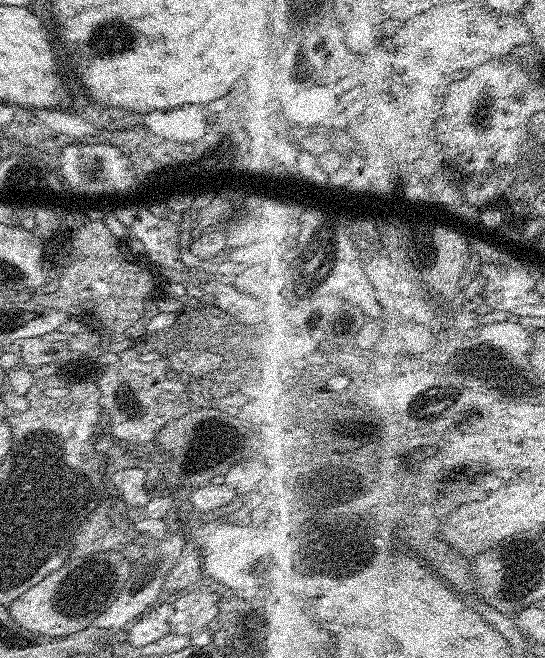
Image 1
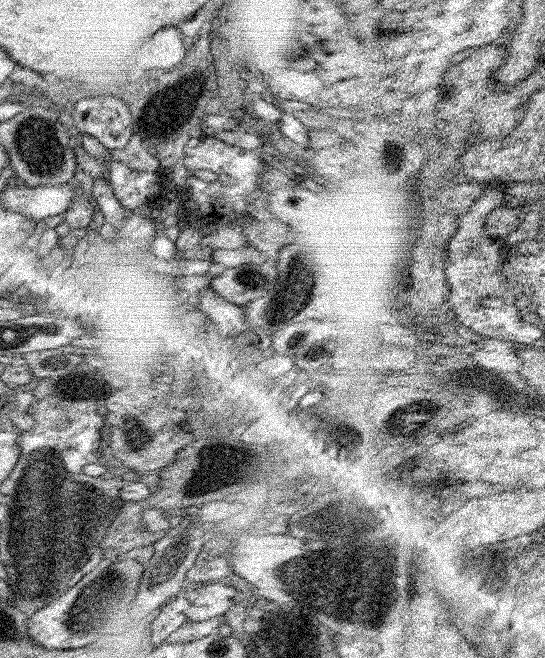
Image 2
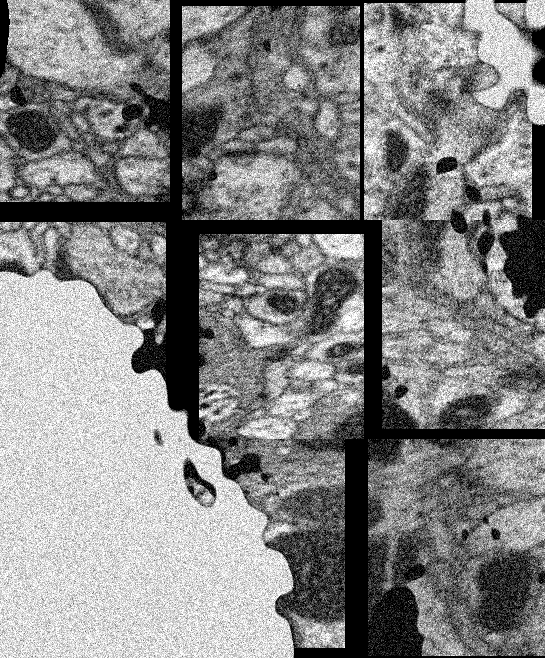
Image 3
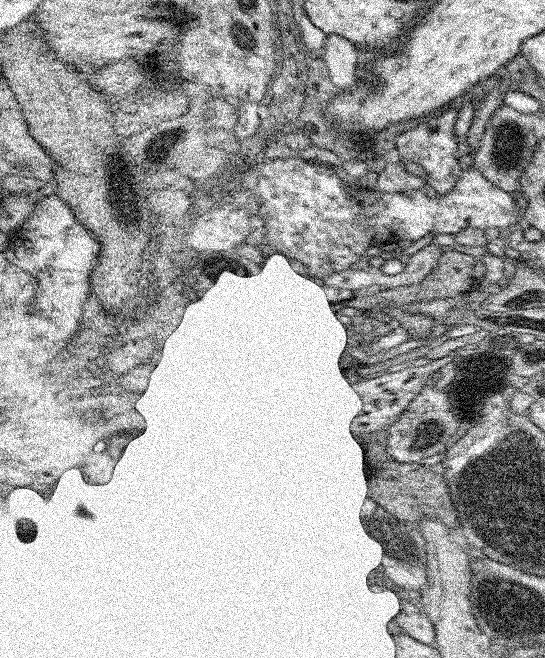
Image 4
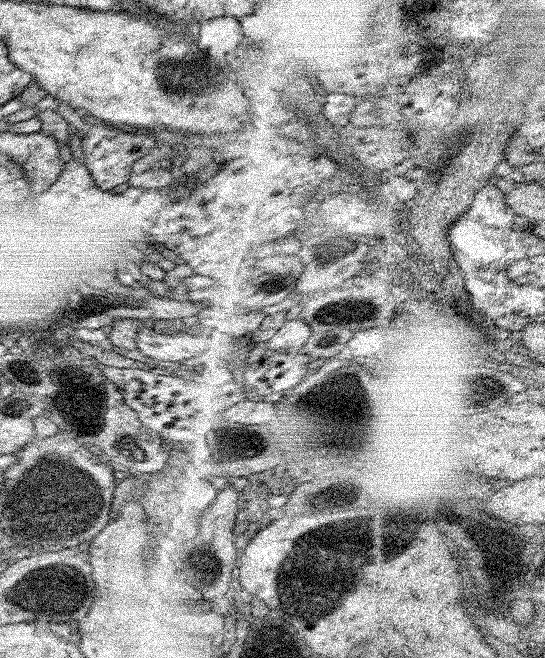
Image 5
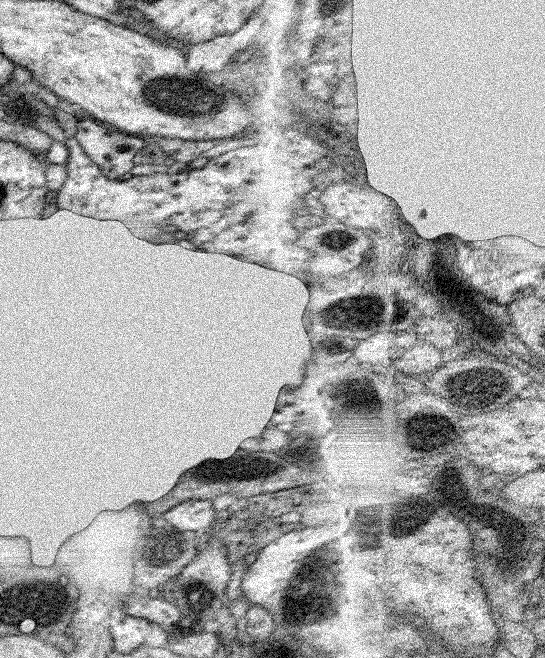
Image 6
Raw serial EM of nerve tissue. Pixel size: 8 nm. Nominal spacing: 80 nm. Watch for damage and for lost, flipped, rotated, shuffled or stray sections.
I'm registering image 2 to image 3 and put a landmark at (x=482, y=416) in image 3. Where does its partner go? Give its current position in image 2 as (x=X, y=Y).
(x=429, y=420)

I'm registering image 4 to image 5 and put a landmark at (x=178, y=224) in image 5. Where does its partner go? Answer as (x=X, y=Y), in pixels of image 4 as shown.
(x=371, y=221)

